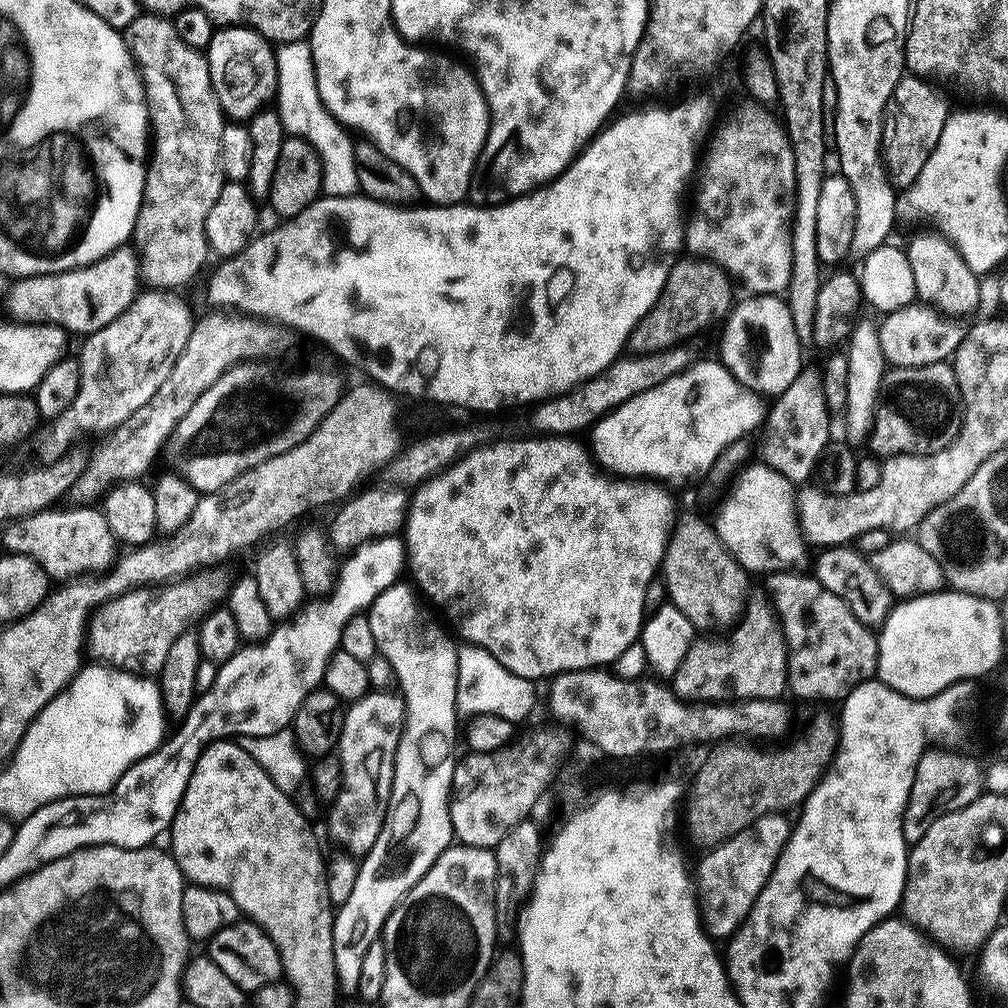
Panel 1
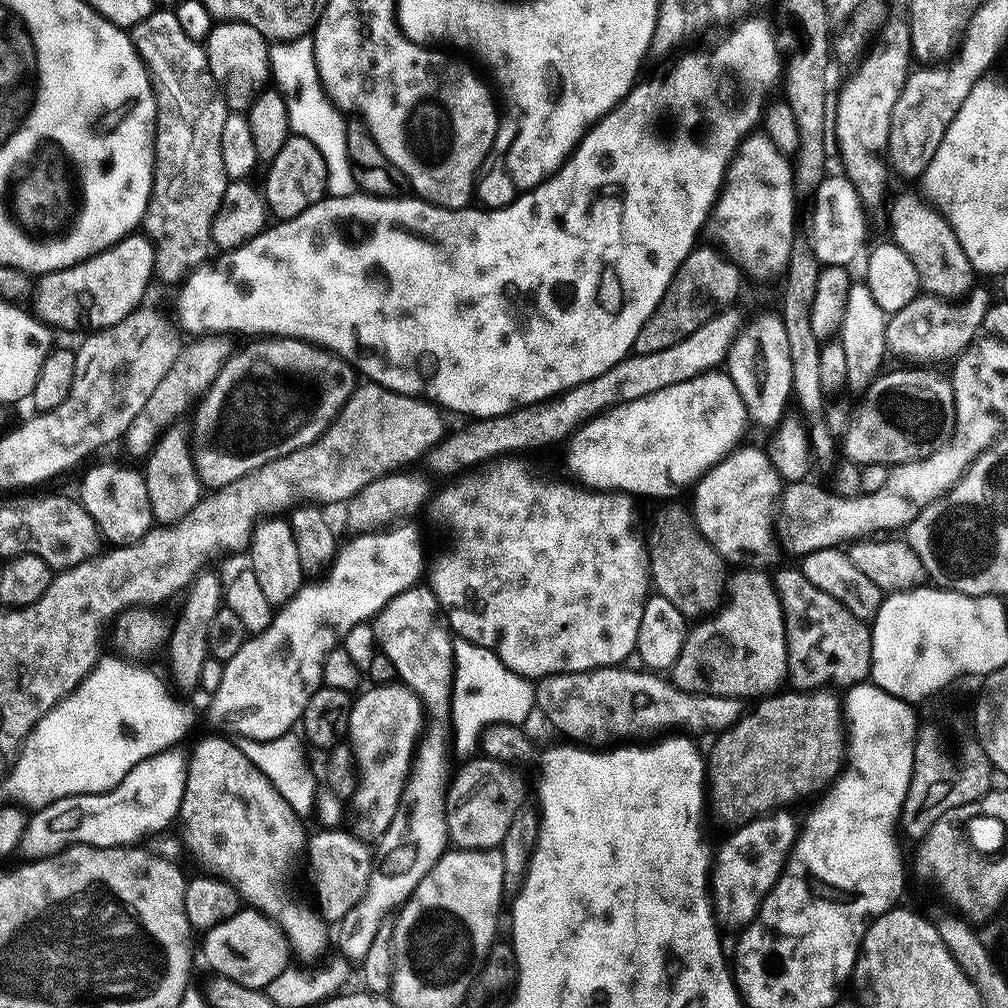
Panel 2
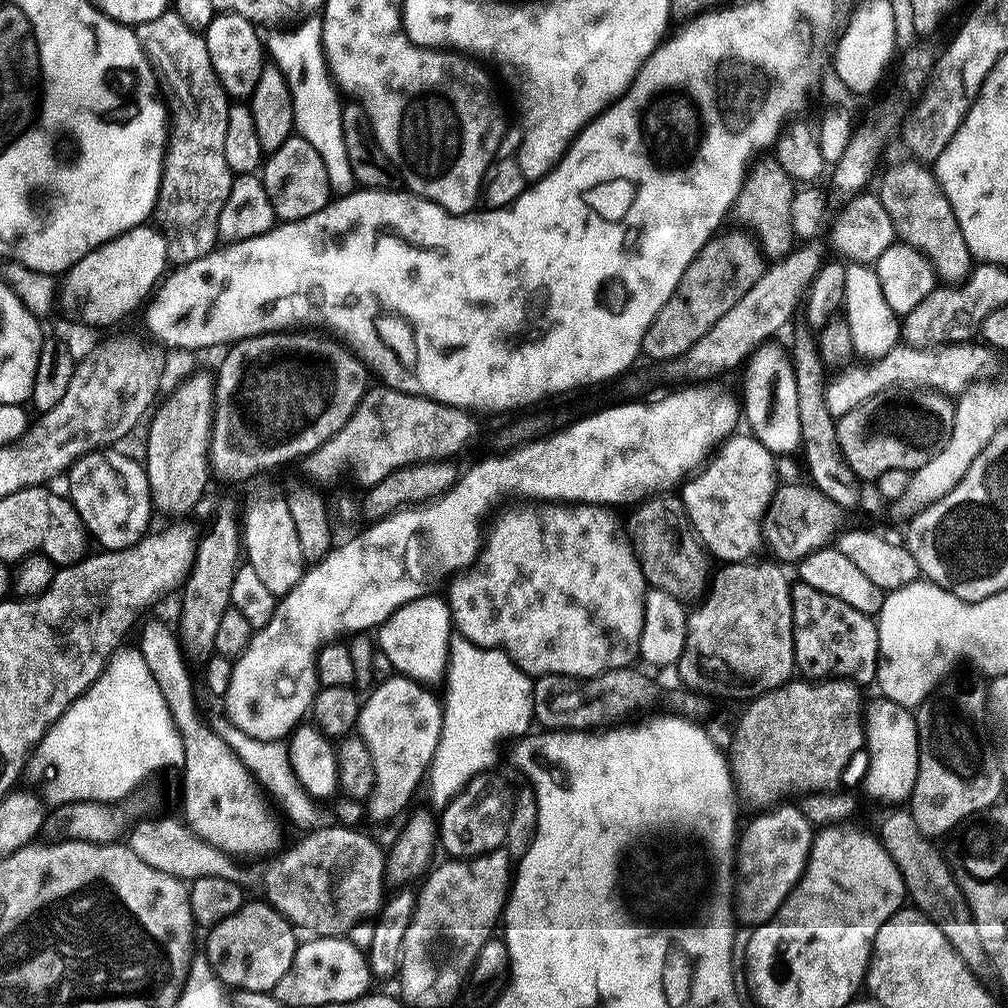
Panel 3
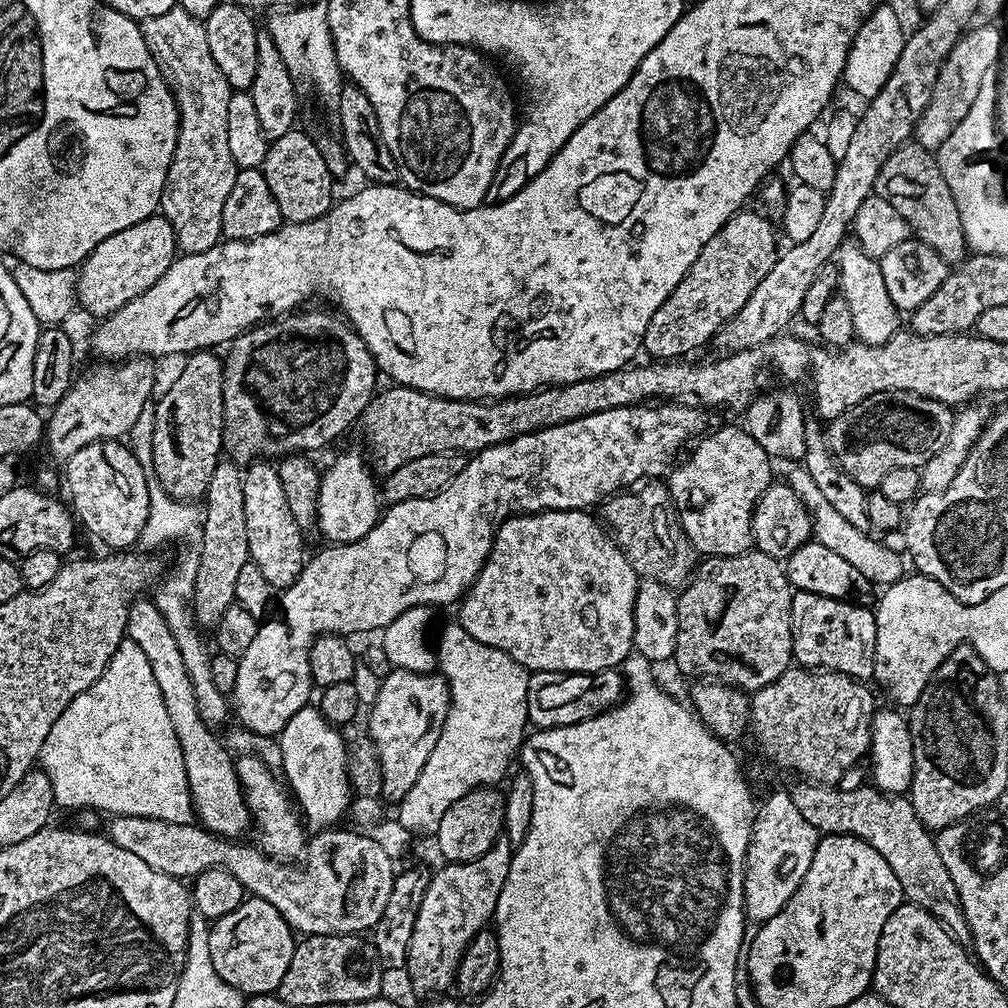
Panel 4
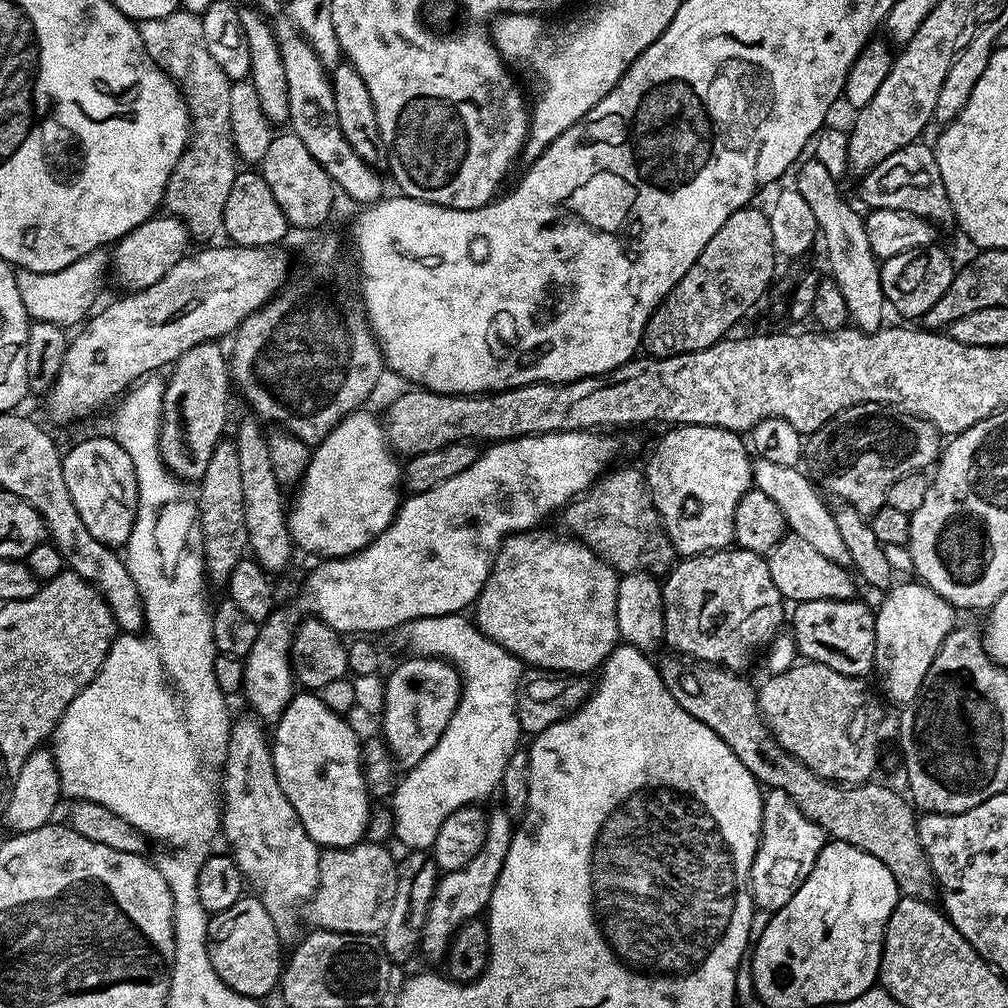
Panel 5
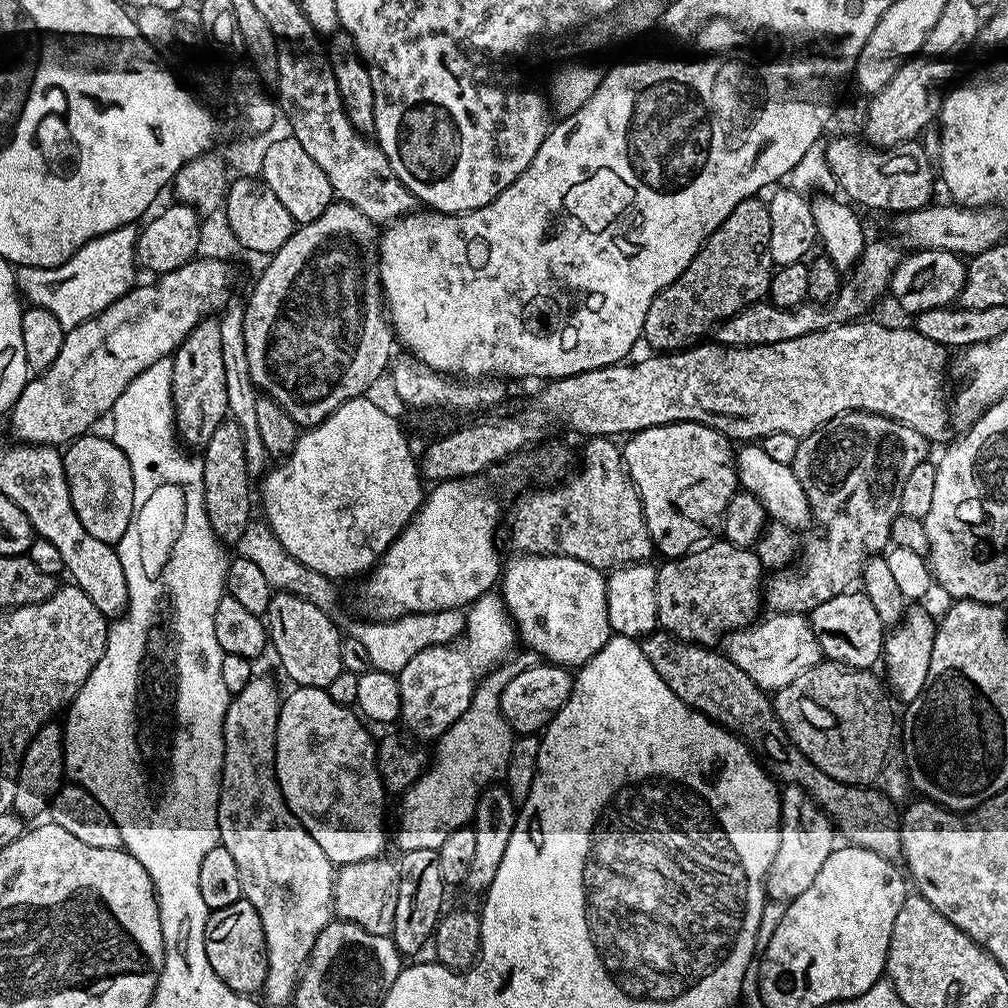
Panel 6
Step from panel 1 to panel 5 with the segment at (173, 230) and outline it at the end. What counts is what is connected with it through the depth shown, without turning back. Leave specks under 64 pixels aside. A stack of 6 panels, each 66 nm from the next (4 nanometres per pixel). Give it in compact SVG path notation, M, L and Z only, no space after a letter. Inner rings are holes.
M177 10L166 14L166 18L139 21L138 27L146 54L176 83L188 107L188 144L164 187L163 207L167 215L179 218L193 237L212 236L221 231L226 198L230 198L230 186L234 186L238 171L238 157L230 134L233 81L214 62L210 46L206 46L203 19L193 12Z

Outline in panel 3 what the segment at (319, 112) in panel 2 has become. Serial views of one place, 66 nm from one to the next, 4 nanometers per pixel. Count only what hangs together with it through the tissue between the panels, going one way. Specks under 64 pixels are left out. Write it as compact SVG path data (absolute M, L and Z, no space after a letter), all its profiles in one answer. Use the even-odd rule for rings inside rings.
M309 16L287 30L273 31L269 40L267 37L266 52L290 86L295 131L318 150L322 166L326 166L324 179L329 189L336 194L347 194L357 187L357 182L350 170L350 158L346 158L346 138L342 138L342 96L328 71L321 34L321 17Z

